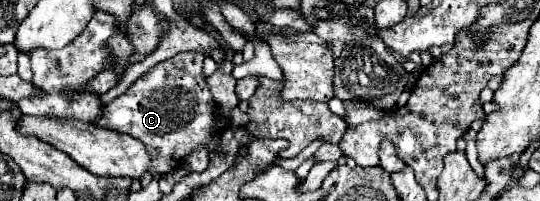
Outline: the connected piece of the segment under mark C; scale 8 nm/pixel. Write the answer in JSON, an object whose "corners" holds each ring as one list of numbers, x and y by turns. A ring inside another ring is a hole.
{"corners":[[179,52,159,62,107,104,93,124,141,140,153,158,151,174,169,172,171,166,181,164,201,144,211,144,211,150,217,150,221,130,215,124,217,106,201,74,203,60,201,52]]}

